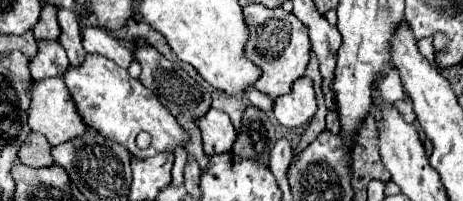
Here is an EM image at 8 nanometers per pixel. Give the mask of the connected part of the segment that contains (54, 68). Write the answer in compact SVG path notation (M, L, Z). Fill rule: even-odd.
M38 42L38 48L38 56L30 60L30 72L34 80L62 76L68 70L70 62L58 42Z

